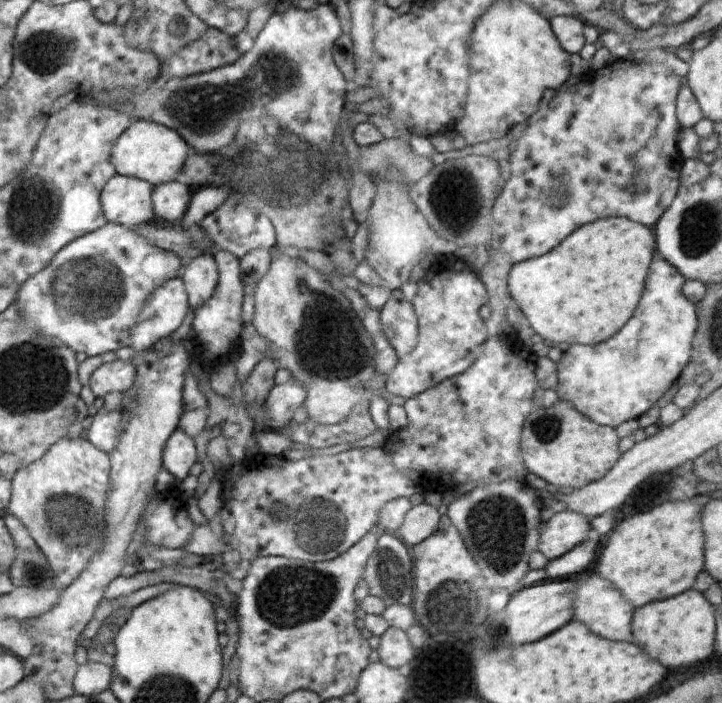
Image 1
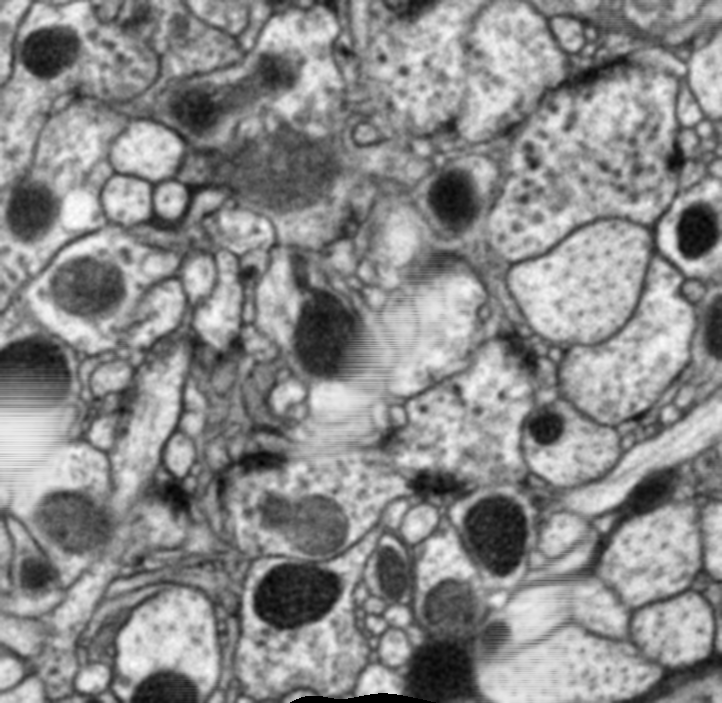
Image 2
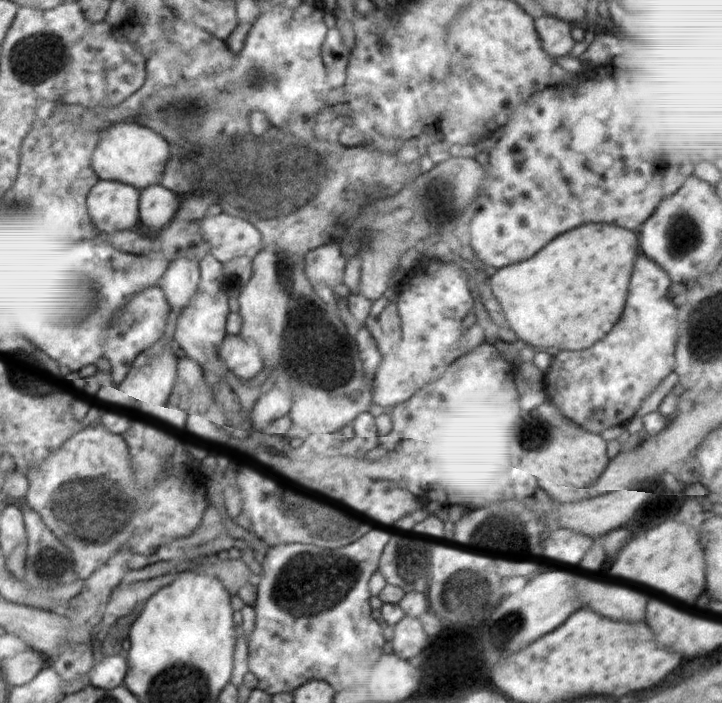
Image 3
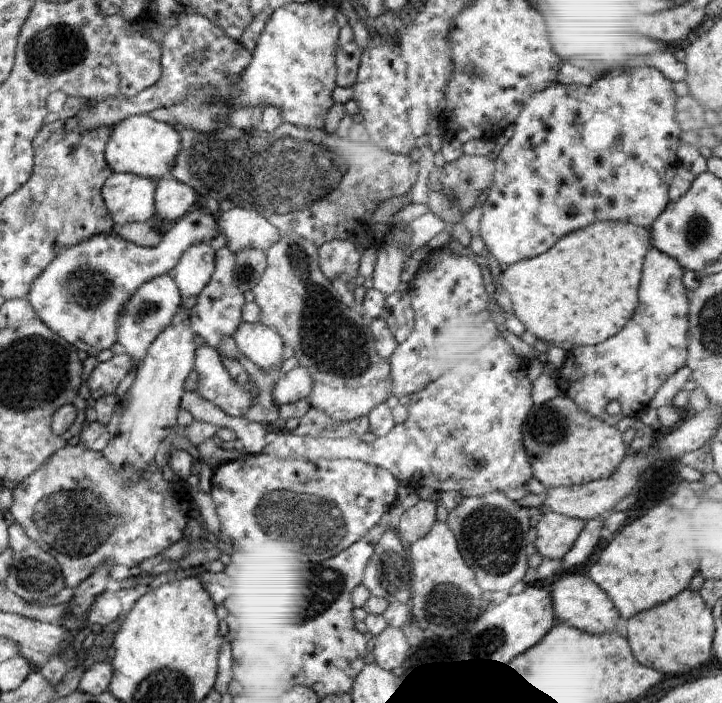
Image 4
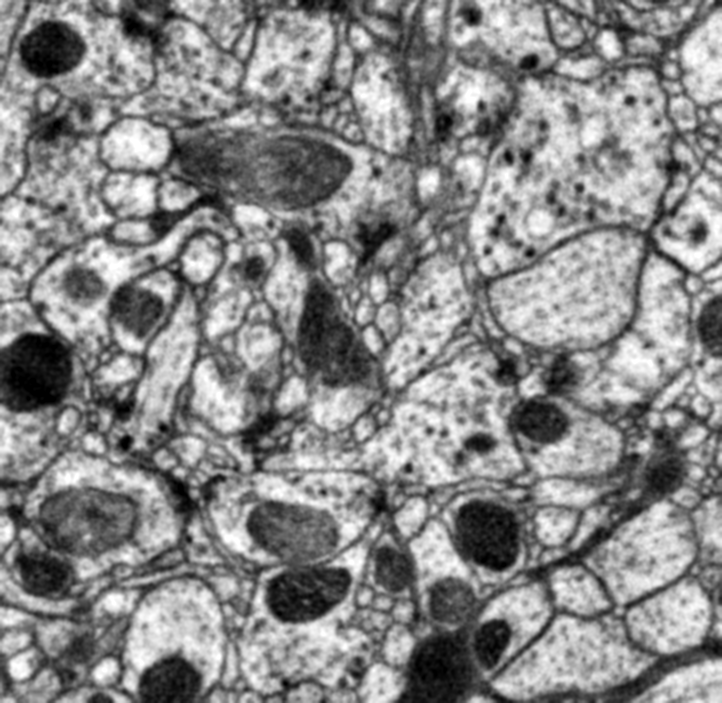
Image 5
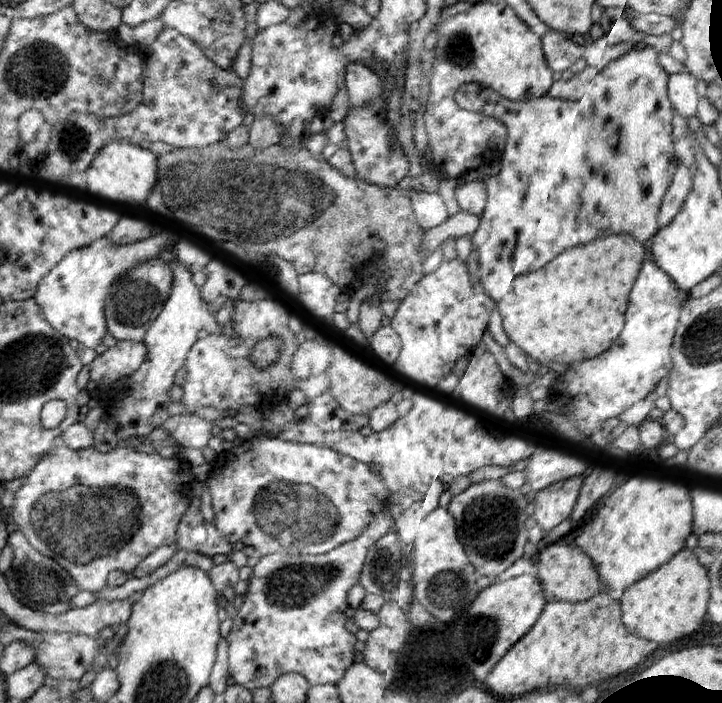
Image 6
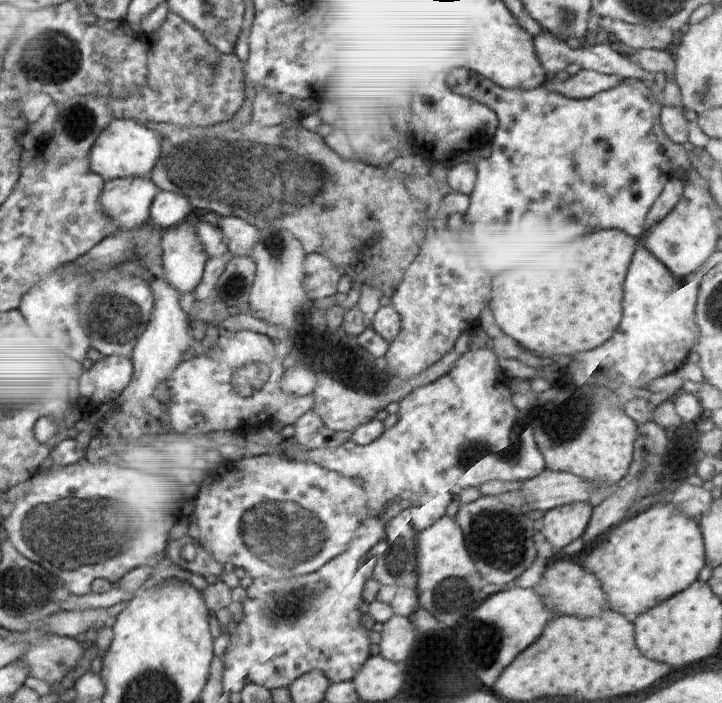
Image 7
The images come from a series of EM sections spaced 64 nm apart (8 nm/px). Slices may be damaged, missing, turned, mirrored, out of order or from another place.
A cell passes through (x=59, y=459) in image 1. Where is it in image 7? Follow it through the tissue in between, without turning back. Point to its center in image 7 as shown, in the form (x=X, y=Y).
(x=86, y=522)

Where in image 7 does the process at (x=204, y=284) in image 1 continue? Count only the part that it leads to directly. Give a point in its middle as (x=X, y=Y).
(x=183, y=257)

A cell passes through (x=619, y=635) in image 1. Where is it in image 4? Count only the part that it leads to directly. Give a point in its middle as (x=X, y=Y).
(x=578, y=601)

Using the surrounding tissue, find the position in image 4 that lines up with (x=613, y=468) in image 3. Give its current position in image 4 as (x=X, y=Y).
(x=629, y=459)

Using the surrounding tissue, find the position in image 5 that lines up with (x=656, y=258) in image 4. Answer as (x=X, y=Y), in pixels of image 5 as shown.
(x=657, y=264)

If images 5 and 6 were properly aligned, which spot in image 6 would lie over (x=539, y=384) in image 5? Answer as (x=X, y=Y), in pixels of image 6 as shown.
(x=534, y=402)

